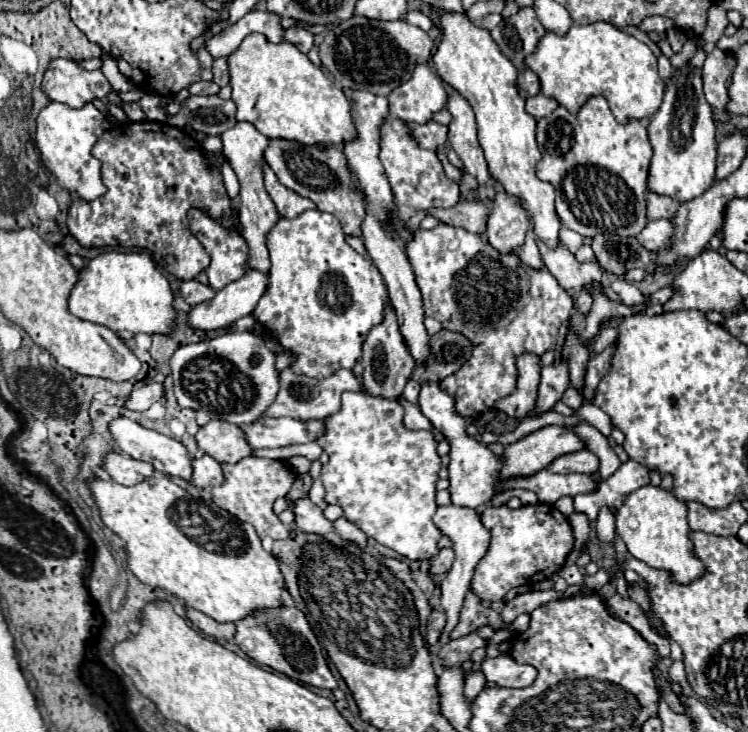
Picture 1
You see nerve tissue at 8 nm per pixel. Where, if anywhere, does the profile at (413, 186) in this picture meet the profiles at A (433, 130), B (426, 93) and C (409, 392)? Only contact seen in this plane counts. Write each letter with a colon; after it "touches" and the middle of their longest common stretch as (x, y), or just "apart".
A: touches (416, 141)
B: touches (398, 118)
C: apart

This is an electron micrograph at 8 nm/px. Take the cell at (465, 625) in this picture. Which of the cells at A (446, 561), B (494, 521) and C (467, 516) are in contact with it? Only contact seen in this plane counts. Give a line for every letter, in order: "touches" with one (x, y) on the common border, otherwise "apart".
A: apart
B: touches (479, 598)
C: touches (459, 614)

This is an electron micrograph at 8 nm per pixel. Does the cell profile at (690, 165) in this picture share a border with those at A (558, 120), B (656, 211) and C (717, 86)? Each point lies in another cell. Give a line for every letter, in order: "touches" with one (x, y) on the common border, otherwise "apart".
A: touches (651, 156)
B: touches (664, 195)
C: touches (703, 92)

